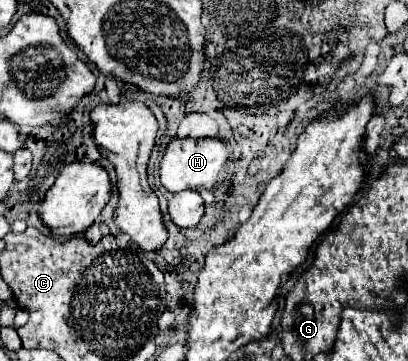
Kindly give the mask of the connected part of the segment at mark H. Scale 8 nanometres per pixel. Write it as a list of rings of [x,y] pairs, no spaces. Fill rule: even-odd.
[[[172,138],[160,160],[160,182],[168,192],[180,192],[186,188],[210,190],[220,176],[228,160],[228,150],[218,138]]]

